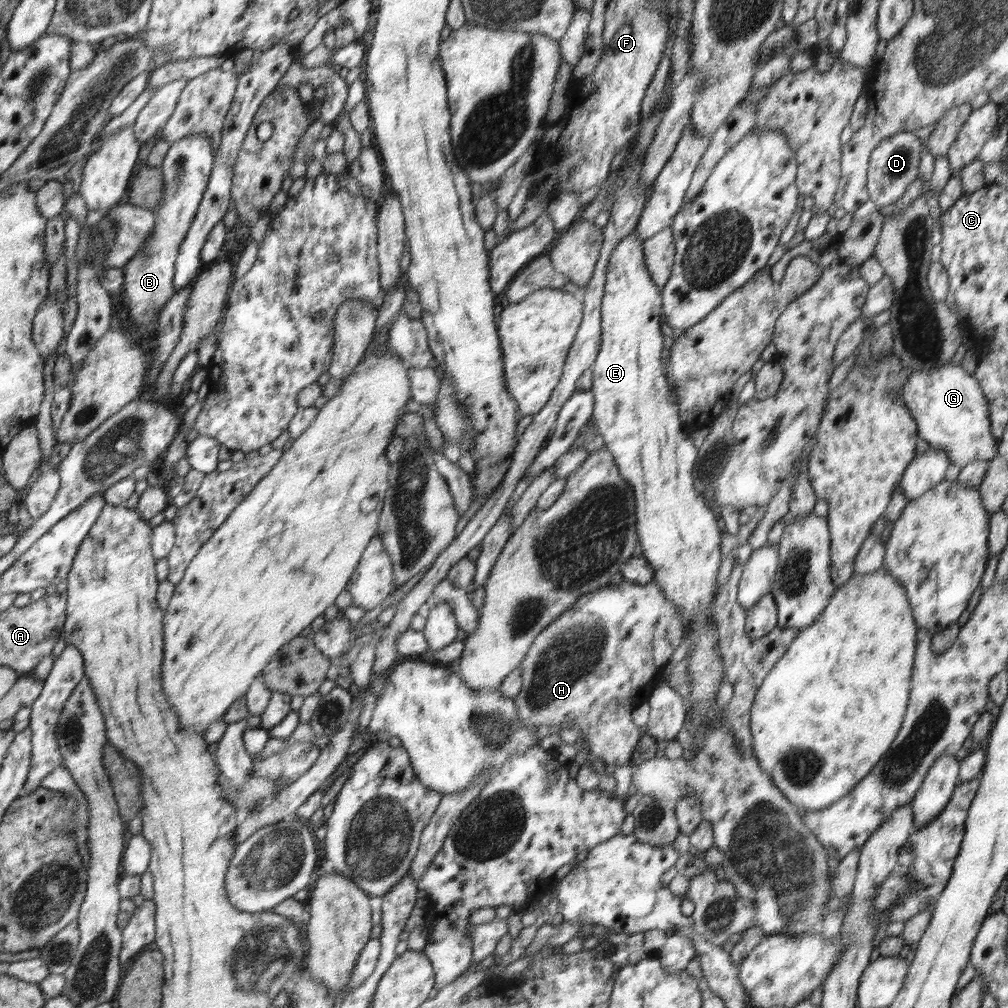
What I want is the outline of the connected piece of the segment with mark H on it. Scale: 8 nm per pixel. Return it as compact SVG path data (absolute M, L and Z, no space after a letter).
M622 580L618 585L604 587L593 593L588 593L577 598L577 601L566 609L554 622L551 622L534 640L522 659L518 667L521 668L522 684L520 692L515 695L514 702L518 713L518 720L524 726L533 728L536 732L536 742L540 742L544 737L552 734L559 734L562 728L568 728L574 722L575 727L580 730L589 746L589 753L598 758L609 767L620 767L628 764L632 758L632 752L636 750L638 741L642 736L640 728L632 723L632 711L642 703L645 703L651 692L660 684L663 679L663 671L668 664L672 652L680 644L682 634L684 633L681 610L679 606L668 600L663 590L654 582L644 583L643 585Z

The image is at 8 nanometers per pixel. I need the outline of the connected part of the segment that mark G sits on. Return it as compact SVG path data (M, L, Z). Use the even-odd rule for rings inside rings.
M949 362L929 372L910 372L899 397L902 397L917 422L919 440L928 442L931 448L945 450L949 461L958 468L963 469L976 460L987 460L989 465L997 454L998 442L991 433L986 397L974 376L967 374L962 365Z

